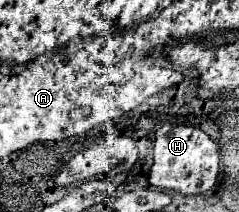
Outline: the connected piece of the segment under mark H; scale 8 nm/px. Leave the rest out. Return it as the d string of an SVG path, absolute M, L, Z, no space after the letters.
M166 123L156 131L154 165L148 173L148 183L160 191L178 191L182 195L198 195L212 189L218 181L220 157L218 145L198 127Z

